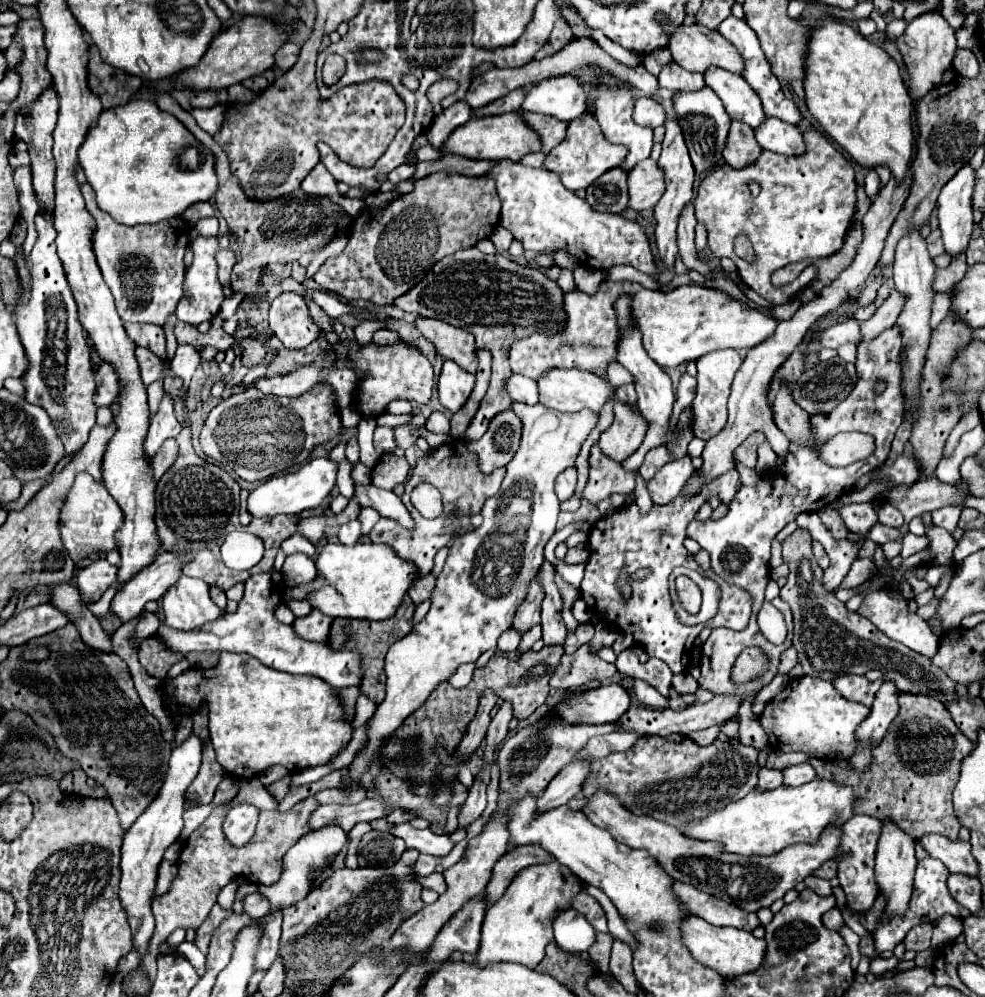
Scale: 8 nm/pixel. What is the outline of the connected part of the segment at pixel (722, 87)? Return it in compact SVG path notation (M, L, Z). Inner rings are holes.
M710 66L704 72L704 80L718 94L730 118L746 122L752 128L756 128L766 118L758 94L740 74L728 72L718 66Z

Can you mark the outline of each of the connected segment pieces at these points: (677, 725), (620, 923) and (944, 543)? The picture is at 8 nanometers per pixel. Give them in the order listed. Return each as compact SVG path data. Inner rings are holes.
M712 698L710 702L706 704L692 704L688 706L686 710L682 712L676 712L676 710L664 710L664 712L656 712L656 710L650 710L650 708L642 708L642 706L630 706L630 710L622 716L622 726L620 730L632 730L632 732L638 732L640 736L650 736L650 734L656 734L656 736L668 736L668 734L684 734L688 736L690 732L696 732L696 730L704 730L704 728L710 728L714 724L720 724L732 716L736 716L740 708L740 698Z
M586 886L586 892L588 892L592 898L596 898L598 904L604 908L606 918L608 918L608 932L610 932L614 938L618 938L620 942L628 944L628 946L634 950L634 948L638 946L638 940L636 940L636 938L632 936L632 932L626 928L626 922L622 920L620 912L618 912L616 906L610 902L610 898L608 898L602 890L598 890L598 888L594 888L594 886Z
M922 514L920 518L926 526L926 536L930 538L930 546L932 546L930 564L952 564L954 562L954 548L958 542L952 538L950 532L936 526L930 514Z

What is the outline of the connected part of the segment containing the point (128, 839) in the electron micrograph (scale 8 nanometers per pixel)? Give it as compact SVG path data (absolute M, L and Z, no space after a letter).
M194 734L180 746L172 750L170 764L168 764L168 774L164 780L164 786L160 794L154 798L152 806L130 826L130 830L124 834L124 844L122 844L122 880L120 880L120 900L122 906L128 912L128 924L132 928L134 936L134 946L140 950L140 954L146 952L148 938L152 936L154 930L154 918L150 910L150 898L154 896L154 886L156 886L156 872L158 864L162 862L164 850L178 838L182 830L182 814L184 814L184 794L190 782L196 778L200 770L200 758L202 758L202 742Z

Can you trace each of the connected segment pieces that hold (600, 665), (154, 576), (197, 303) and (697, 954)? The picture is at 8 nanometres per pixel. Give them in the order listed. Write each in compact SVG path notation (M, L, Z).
M584 644L572 656L564 654L564 660L556 668L556 672L550 680L550 686L558 688L558 690L568 690L568 688L584 686L584 682L588 684L594 680L608 684L616 672L618 670L614 664L600 660L598 656L589 652L589 645L586 648L586 644Z
M160 552L152 566L142 568L134 578L118 586L116 596L110 604L110 610L120 622L130 622L136 618L148 600L162 598L164 590L176 582L176 578L182 574L180 558L174 558L168 552Z
M198 236L192 244L190 244L192 252L194 252L194 262L186 272L186 280L184 280L184 290L190 296L190 300L180 300L180 304L176 307L178 320L188 322L194 326L198 326L204 320L212 320L218 310L220 304L224 300L222 294L222 286L218 282L218 264L216 264L216 252L218 252L218 236Z
M688 916L684 922L680 922L680 940L690 950L692 958L696 958L696 962L712 966L712 970L720 972L722 976L740 976L760 968L766 950L766 942L752 936L752 932L740 928L718 928L698 916Z

